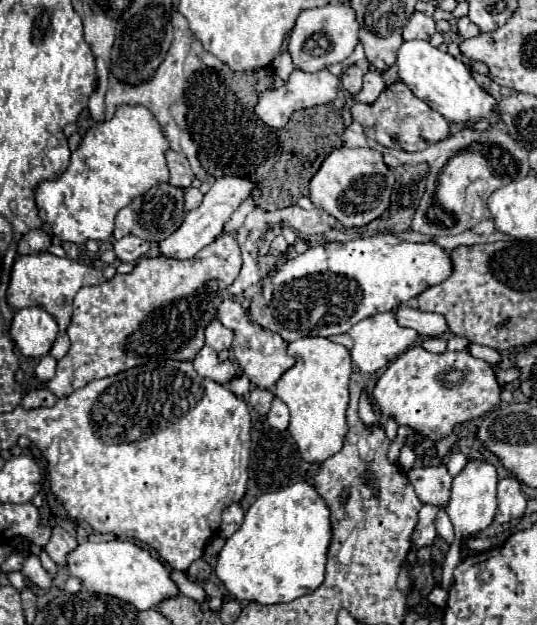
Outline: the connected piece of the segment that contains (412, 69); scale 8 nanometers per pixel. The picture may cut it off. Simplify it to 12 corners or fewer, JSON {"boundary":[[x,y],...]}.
{"boundary":[[403,41],[395,65],[447,121],[497,119],[471,69],[429,41]]}

